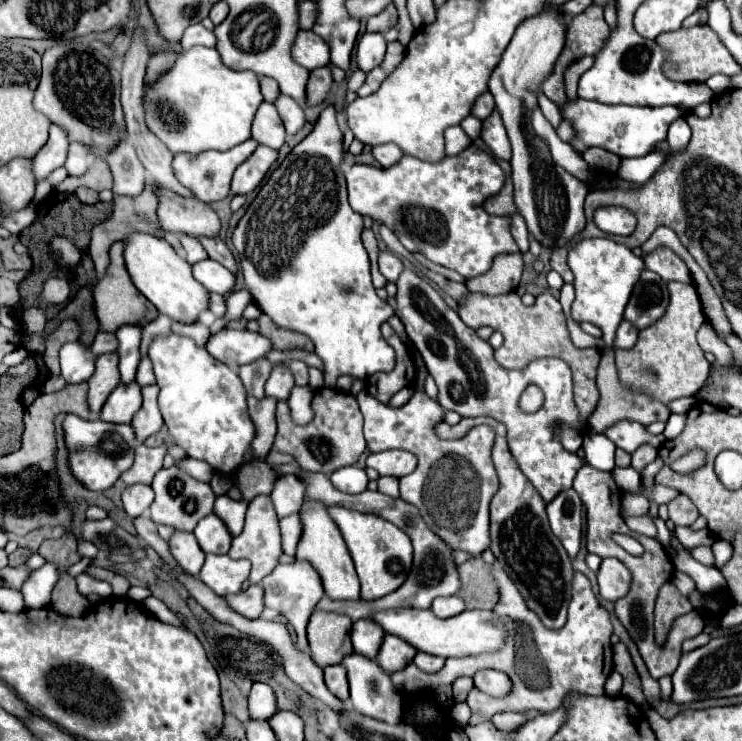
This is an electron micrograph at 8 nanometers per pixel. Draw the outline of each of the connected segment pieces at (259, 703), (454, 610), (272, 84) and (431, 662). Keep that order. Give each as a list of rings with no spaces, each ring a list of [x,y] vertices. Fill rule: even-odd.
[[[255,682],[249,692],[249,718],[269,720],[275,712],[277,712],[277,706],[275,706],[273,690],[263,682]]]
[[[449,596],[449,598],[437,598],[433,600],[433,606],[431,606],[433,614],[437,618],[451,618],[451,616],[457,616],[465,610],[465,604],[459,596]]]
[[[259,78],[259,86],[261,86],[261,94],[263,94],[263,100],[265,102],[273,102],[279,96],[279,88],[277,88],[277,82],[275,80]]]
[[[417,652],[417,656],[413,658],[413,664],[423,672],[437,672],[437,670],[443,668],[445,660],[439,658],[439,656],[429,656],[425,652]]]

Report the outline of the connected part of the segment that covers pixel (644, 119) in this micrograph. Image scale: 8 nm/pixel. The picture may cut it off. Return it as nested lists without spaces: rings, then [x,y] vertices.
[[[565,100],[559,106],[561,118],[571,122],[573,138],[569,144],[577,154],[583,154],[587,148],[603,148],[619,158],[639,158],[653,152],[655,144],[663,142],[667,136],[669,124],[681,116],[675,106],[661,106],[661,108],[639,108],[639,106],[605,106],[591,100]]]

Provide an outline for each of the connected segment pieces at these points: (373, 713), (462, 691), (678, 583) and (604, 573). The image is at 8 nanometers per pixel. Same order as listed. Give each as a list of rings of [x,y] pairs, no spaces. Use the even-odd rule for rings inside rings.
[[[349,654],[345,656],[345,660],[341,662],[347,668],[347,676],[349,676],[349,688],[351,688],[351,702],[353,708],[359,710],[361,714],[387,722],[387,724],[401,724],[403,720],[403,696],[393,688],[387,672],[381,672],[381,668],[377,668],[375,660],[365,660],[363,656],[357,654]]]
[[[471,677],[458,678],[452,685],[454,701],[456,703],[466,701],[466,698],[473,687],[474,683]]]
[[[675,572],[673,578],[671,578],[671,582],[675,584],[675,588],[677,588],[683,596],[687,596],[687,594],[695,588],[695,582],[693,582],[687,574],[683,574],[683,572]]]
[[[605,558],[597,572],[597,580],[599,580],[599,594],[605,600],[615,602],[629,590],[631,576],[629,570],[617,558]]]

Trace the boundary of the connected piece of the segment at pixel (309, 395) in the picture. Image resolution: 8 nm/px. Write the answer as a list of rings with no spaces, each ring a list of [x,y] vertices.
[[[295,386],[291,390],[291,396],[287,400],[291,418],[295,424],[309,424],[313,420],[313,410],[311,410],[311,400],[313,400],[313,390],[311,386]]]

